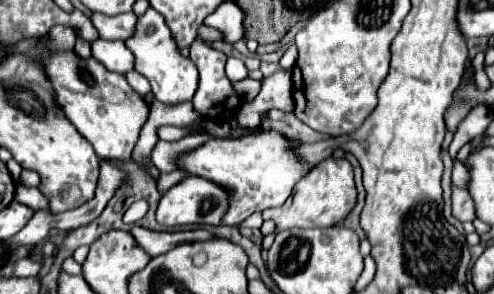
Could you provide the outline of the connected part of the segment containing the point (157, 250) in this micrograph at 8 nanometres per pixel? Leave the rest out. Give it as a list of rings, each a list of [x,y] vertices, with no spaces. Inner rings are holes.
[[[134,226],[132,236],[136,238],[136,242],[154,258],[160,256],[168,250],[172,250],[174,246],[182,244],[182,242],[204,242],[204,240],[212,240],[216,238],[214,234],[210,234],[208,230],[196,228],[196,230],[182,230],[182,232],[156,232],[156,230],[148,230],[144,226]]]

